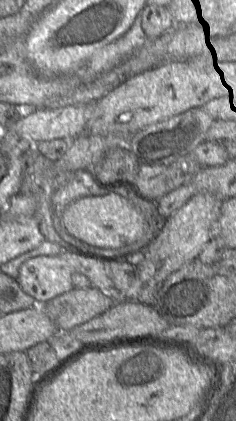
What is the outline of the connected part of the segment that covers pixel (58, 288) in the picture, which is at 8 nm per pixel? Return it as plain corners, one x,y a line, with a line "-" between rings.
42,255
20,266
17,281
37,304
45,304
74,288
73,273
72,267
59,256

